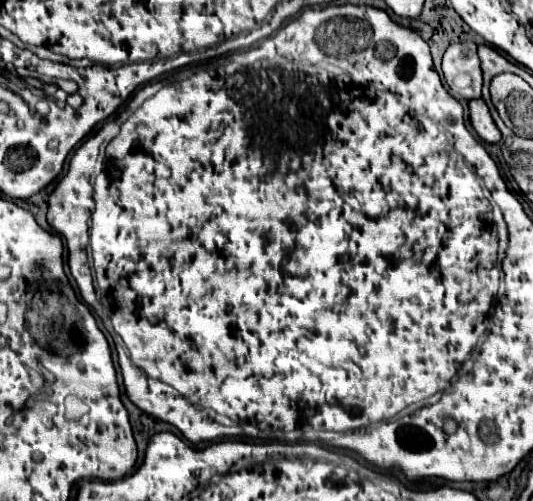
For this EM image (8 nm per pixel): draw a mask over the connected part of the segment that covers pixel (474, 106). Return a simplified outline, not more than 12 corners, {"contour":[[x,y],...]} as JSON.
{"contour":[[470,101],[470,123],[480,139],[500,141],[488,105]]}

